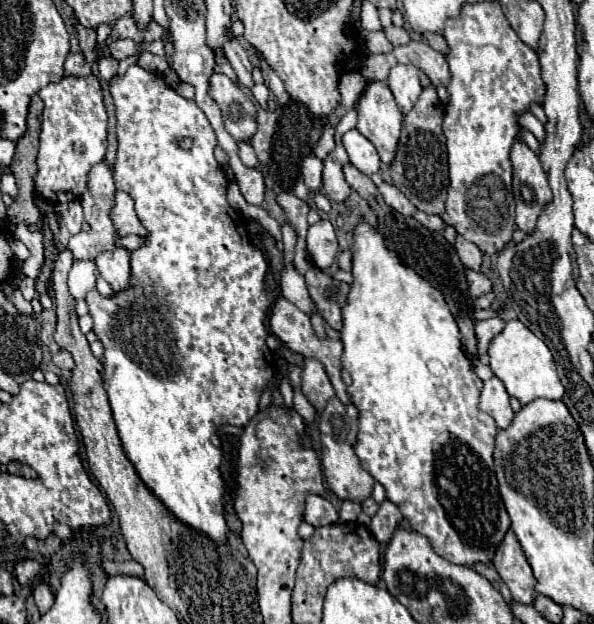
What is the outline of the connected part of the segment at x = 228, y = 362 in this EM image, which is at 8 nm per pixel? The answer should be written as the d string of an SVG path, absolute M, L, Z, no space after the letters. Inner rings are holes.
M131 64L125 74L113 76L109 90L115 100L119 140L113 180L117 190L133 198L137 216L149 234L145 246L131 252L131 288L127 292L113 298L103 298L97 290L87 294L93 330L105 346L103 388L111 402L123 452L145 486L181 524L225 544L229 528L223 518L225 484L219 470L223 452L215 430L217 424L245 426L257 414L261 392L273 380L273 354L263 340L271 334L269 300L263 288L267 260L249 242L247 220L227 202L227 178L213 156L217 138L201 108L169 88L161 74L147 72L137 64ZM181 136L193 138L189 150L179 146ZM139 282L175 282L175 294L171 290L165 296L163 292L147 294L139 290ZM175 328L185 330L183 356L177 348Z

